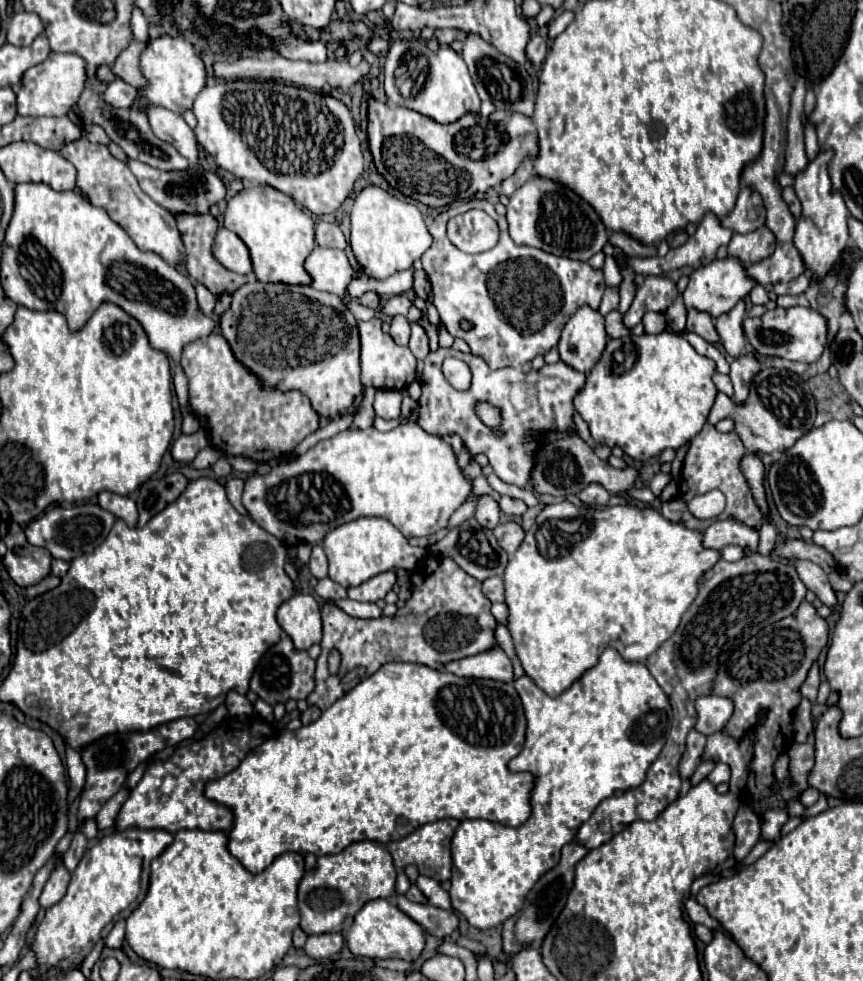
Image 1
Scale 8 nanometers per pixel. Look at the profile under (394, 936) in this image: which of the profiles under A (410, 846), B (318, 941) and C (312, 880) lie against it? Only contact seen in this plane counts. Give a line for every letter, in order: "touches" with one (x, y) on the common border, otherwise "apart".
A: apart
B: touches (344, 939)
C: touches (362, 906)

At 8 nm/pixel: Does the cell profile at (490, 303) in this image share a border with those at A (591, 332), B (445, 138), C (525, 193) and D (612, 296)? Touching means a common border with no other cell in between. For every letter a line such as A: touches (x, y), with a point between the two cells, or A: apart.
A: touches (561, 332)
B: touches (473, 198)
C: touches (537, 247)
D: touches (602, 296)

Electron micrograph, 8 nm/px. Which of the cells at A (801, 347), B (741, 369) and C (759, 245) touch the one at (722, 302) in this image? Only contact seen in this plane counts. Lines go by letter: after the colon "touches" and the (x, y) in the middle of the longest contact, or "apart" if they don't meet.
A: apart
B: apart
C: touches (739, 258)

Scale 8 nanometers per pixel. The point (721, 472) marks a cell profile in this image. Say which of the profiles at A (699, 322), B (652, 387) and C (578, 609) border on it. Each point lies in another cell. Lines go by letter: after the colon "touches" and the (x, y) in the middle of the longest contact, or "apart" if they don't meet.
A: apart
B: touches (698, 432)
C: touches (678, 522)

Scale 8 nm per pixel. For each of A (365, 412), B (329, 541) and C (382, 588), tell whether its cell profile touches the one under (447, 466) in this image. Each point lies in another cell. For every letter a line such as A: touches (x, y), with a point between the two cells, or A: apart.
A: touches (361, 427)
B: touches (367, 516)
C: apart

